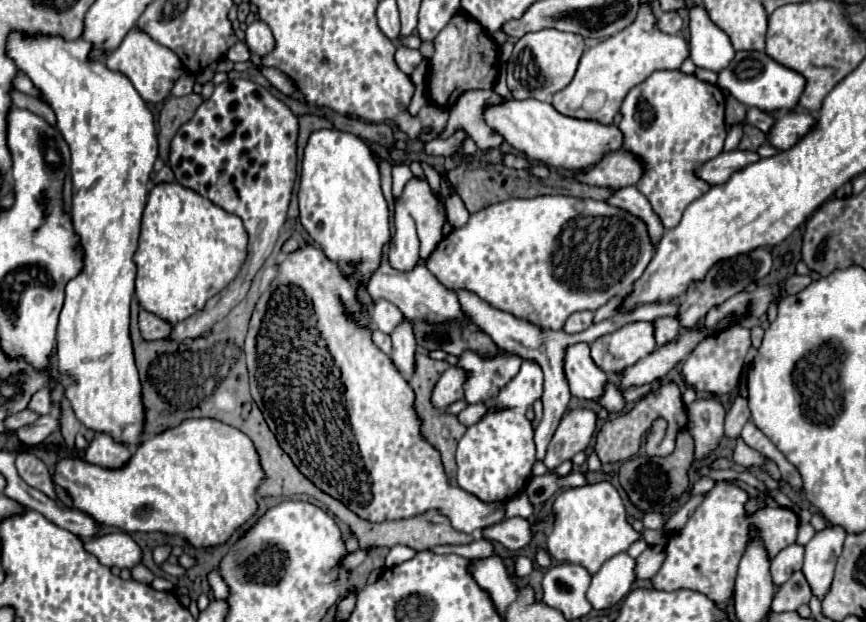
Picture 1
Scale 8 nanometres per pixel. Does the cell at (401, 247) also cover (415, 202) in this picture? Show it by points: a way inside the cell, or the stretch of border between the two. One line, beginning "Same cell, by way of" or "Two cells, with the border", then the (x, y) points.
Two cells, with the border (401, 198), (416, 225), (421, 259)

